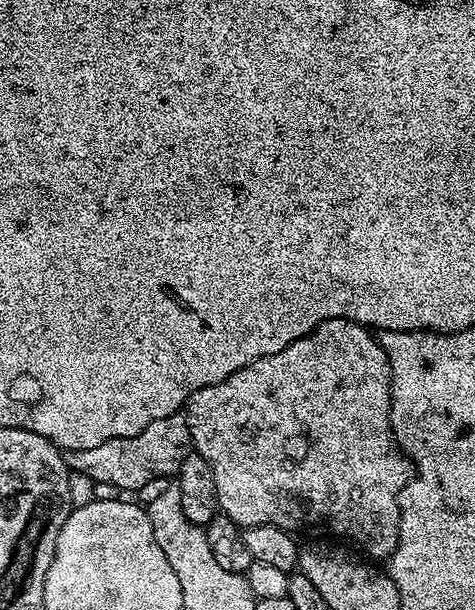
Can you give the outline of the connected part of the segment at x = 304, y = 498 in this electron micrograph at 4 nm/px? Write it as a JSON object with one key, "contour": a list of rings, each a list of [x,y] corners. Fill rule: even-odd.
{"contour":[[[340,317],[323,322],[318,329],[314,329],[306,337],[301,337],[295,343],[283,347],[283,351],[275,351],[275,355],[263,355],[247,367],[227,375],[227,379],[195,390],[186,401],[183,412],[190,431],[192,448],[203,459],[207,459],[207,467],[211,467],[211,475],[215,475],[215,491],[220,512],[232,519],[236,525],[242,527],[274,525],[290,531],[297,531],[300,525],[326,525],[331,532],[361,545],[362,554],[370,553],[373,557],[388,559],[392,557],[399,543],[401,492],[415,475],[409,458],[401,452],[400,445],[393,439],[393,428],[389,426],[389,408],[392,406],[393,376],[380,340],[366,326]]]}

